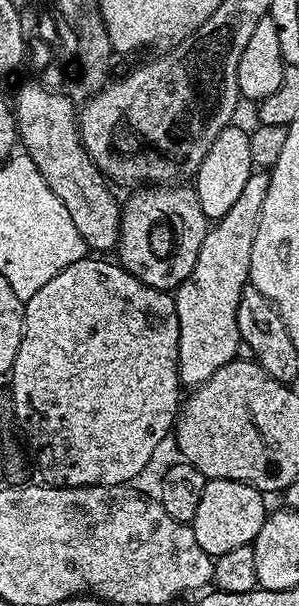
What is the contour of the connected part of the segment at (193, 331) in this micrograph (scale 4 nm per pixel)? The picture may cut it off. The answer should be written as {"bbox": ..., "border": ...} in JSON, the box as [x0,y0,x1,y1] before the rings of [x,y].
{"bbox":[173,171,269,386],"border":[[[255,171],[236,203],[219,221],[213,222],[200,243],[200,255],[196,255],[196,267],[192,275],[180,283],[173,294],[180,339],[178,340],[178,380],[183,386],[202,385],[220,367],[235,360],[243,344],[238,330],[236,311],[240,307],[240,295],[248,288],[252,243],[256,243],[256,227],[260,223],[260,211],[268,195],[269,172]]]}

